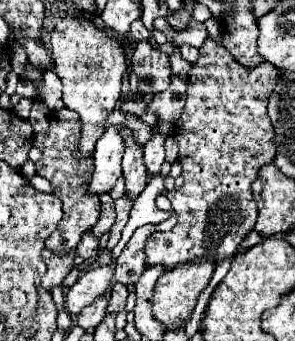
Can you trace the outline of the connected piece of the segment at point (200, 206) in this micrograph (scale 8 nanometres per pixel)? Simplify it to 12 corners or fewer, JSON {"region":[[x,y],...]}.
{"region":[[213,39],[175,123],[177,225],[147,263],[233,257],[275,159],[271,63]]}

